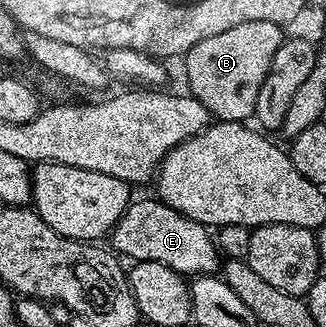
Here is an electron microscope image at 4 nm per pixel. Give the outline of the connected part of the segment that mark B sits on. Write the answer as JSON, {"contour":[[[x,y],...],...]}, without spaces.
{"contour":[[[249,20],[217,36],[209,36],[209,40],[201,40],[201,44],[193,44],[193,48],[187,50],[182,59],[187,69],[186,89],[191,97],[205,104],[212,119],[241,123],[254,119],[261,84],[265,84],[265,76],[269,76],[277,48],[285,41],[283,30],[278,22]]]}

